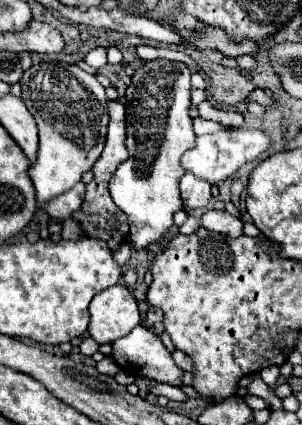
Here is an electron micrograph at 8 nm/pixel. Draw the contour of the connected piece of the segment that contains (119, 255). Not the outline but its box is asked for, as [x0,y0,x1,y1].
[113,241,131,267]

